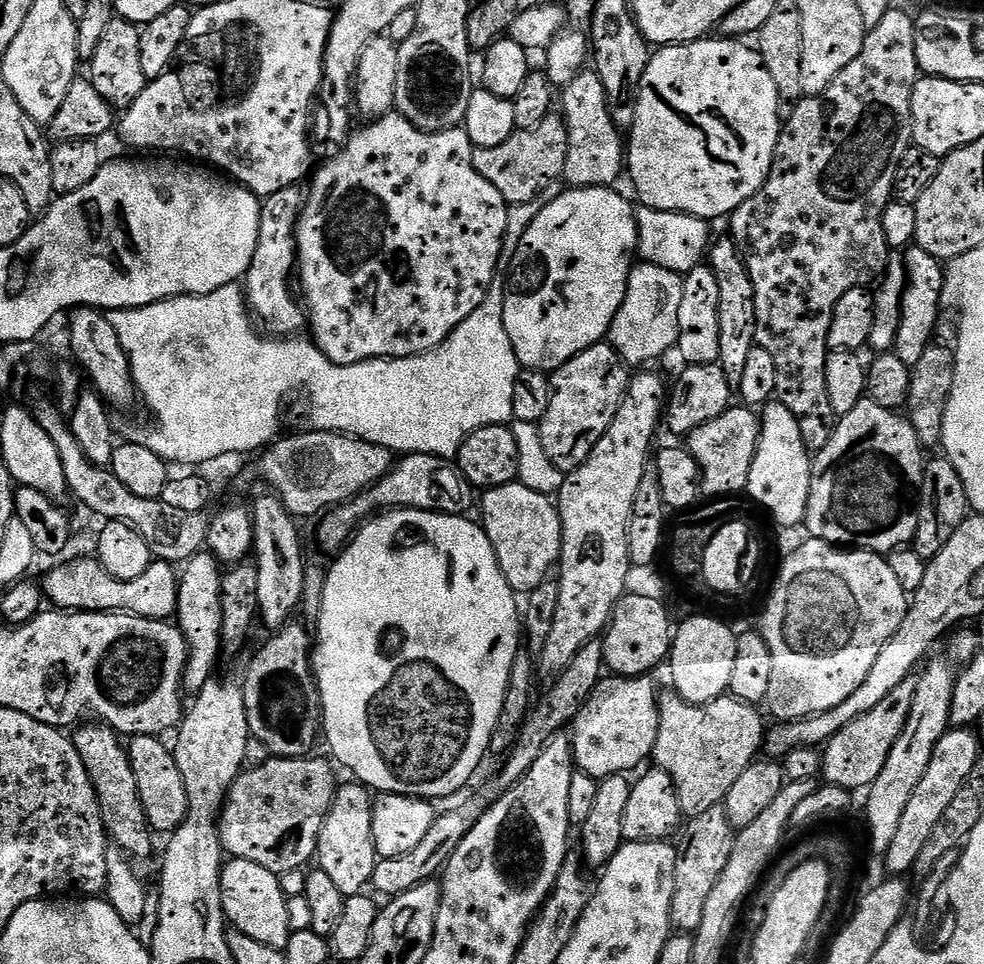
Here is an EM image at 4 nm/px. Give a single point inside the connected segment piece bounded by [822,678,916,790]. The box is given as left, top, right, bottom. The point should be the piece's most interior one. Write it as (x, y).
(853, 759)

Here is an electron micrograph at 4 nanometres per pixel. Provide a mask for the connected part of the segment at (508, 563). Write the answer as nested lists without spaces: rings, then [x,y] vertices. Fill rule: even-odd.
[[[522,483],[507,484],[497,488],[489,488],[479,497],[478,512],[482,521],[484,533],[490,538],[490,542],[496,551],[498,566],[506,578],[506,582],[517,594],[527,594],[542,586],[549,579],[548,572],[557,567],[560,559],[560,547],[562,546],[562,522],[560,521],[559,507],[554,503],[553,497],[538,494],[538,490],[530,490]]]

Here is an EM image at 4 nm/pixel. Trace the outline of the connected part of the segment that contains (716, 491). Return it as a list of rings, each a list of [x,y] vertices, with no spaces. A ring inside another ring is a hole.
[[[748,406],[728,408],[726,414],[714,418],[714,422],[706,422],[706,426],[698,426],[698,430],[688,435],[686,447],[700,467],[700,486],[705,497],[732,496],[747,489],[759,437],[759,415]]]

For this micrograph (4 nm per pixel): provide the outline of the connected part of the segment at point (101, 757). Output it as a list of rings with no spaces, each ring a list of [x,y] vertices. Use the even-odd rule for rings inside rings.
[[[103,722],[81,723],[75,732],[76,736],[73,735],[71,741],[78,750],[94,786],[100,817],[109,841],[129,858],[146,859],[152,852],[154,833],[148,827],[146,810],[142,810],[142,798],[138,798],[138,778],[134,778],[125,741],[119,732]]]

